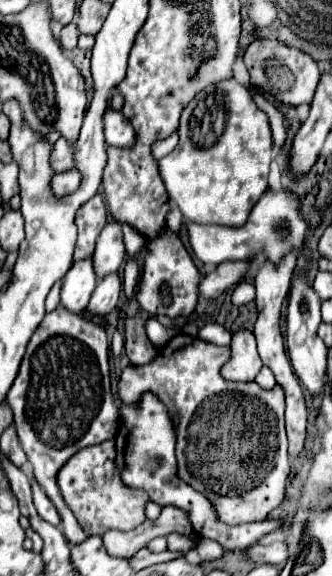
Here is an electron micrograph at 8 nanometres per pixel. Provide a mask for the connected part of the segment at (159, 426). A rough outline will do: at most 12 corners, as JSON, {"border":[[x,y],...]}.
{"border":[[151,393],[119,405],[117,467],[125,485],[177,505],[193,531],[247,549],[279,519],[225,525],[177,481],[175,433]]}

